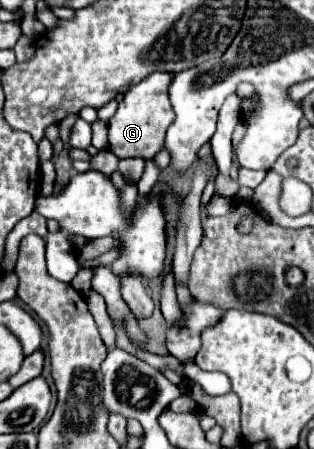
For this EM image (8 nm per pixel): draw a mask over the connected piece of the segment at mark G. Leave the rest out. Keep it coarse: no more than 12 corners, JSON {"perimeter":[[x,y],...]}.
{"perimeter":[[173,73],[129,87],[109,119],[109,151],[153,159],[175,119]]}

